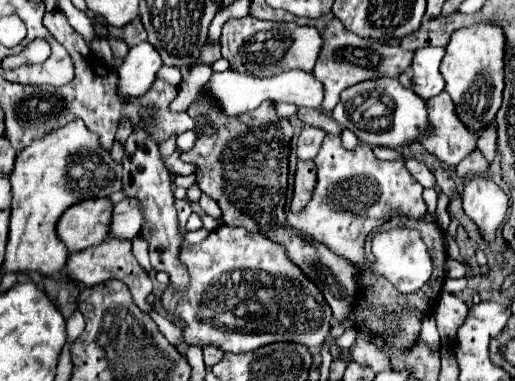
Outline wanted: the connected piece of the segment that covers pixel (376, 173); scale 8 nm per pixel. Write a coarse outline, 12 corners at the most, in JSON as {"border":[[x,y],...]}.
{"border":[[327,134],[293,228],[369,268],[363,242],[393,212],[427,214],[403,158]]}

